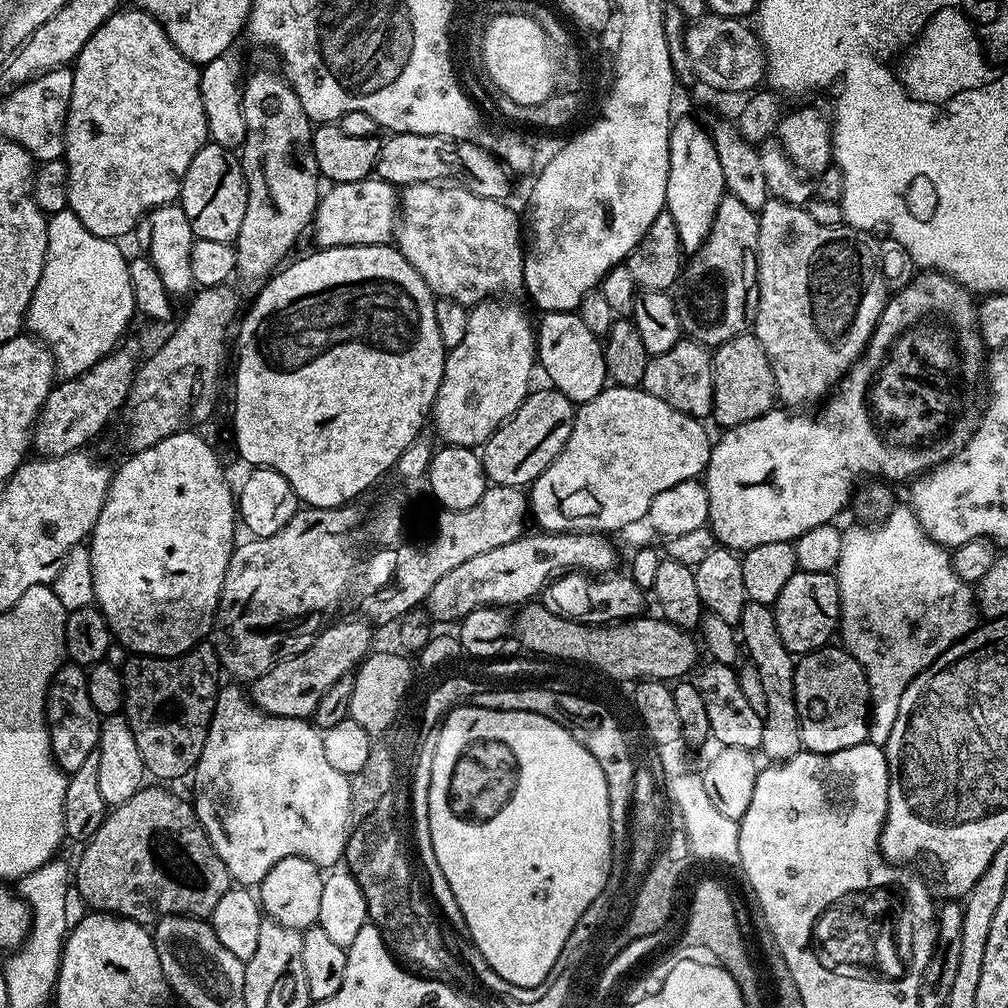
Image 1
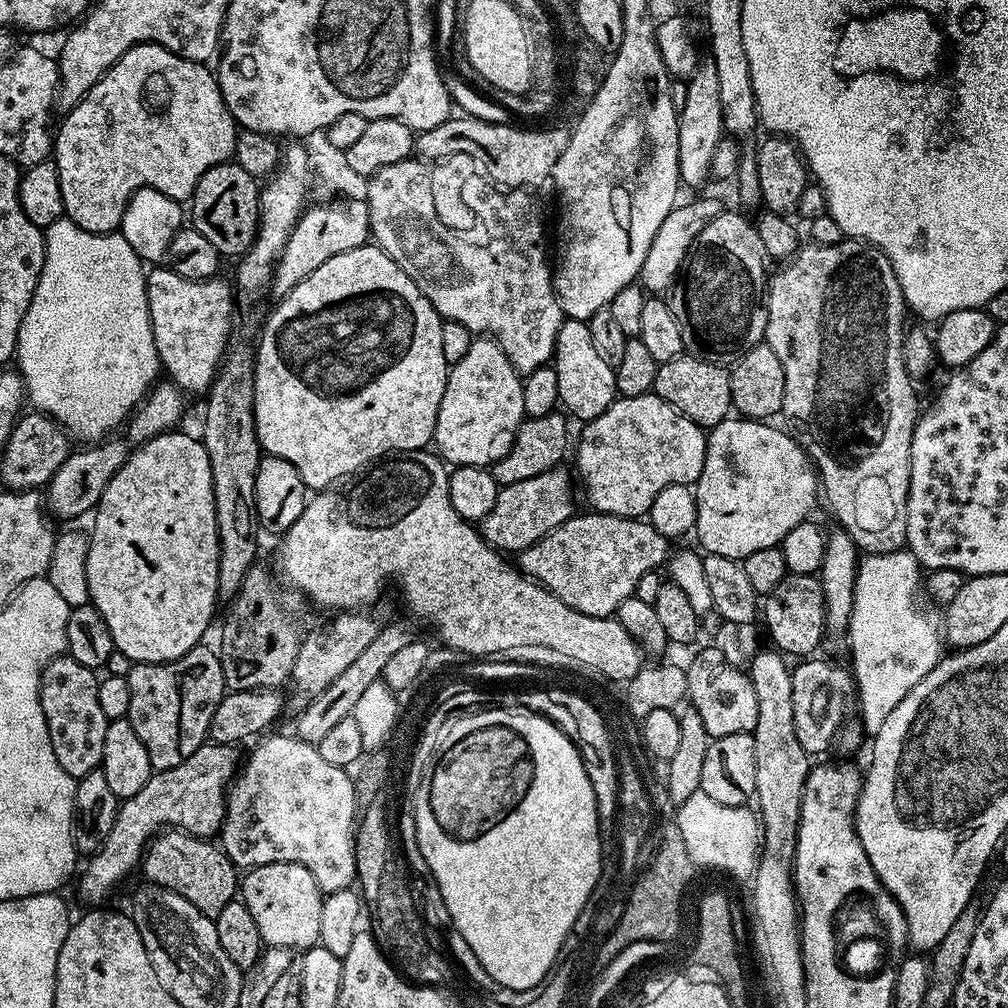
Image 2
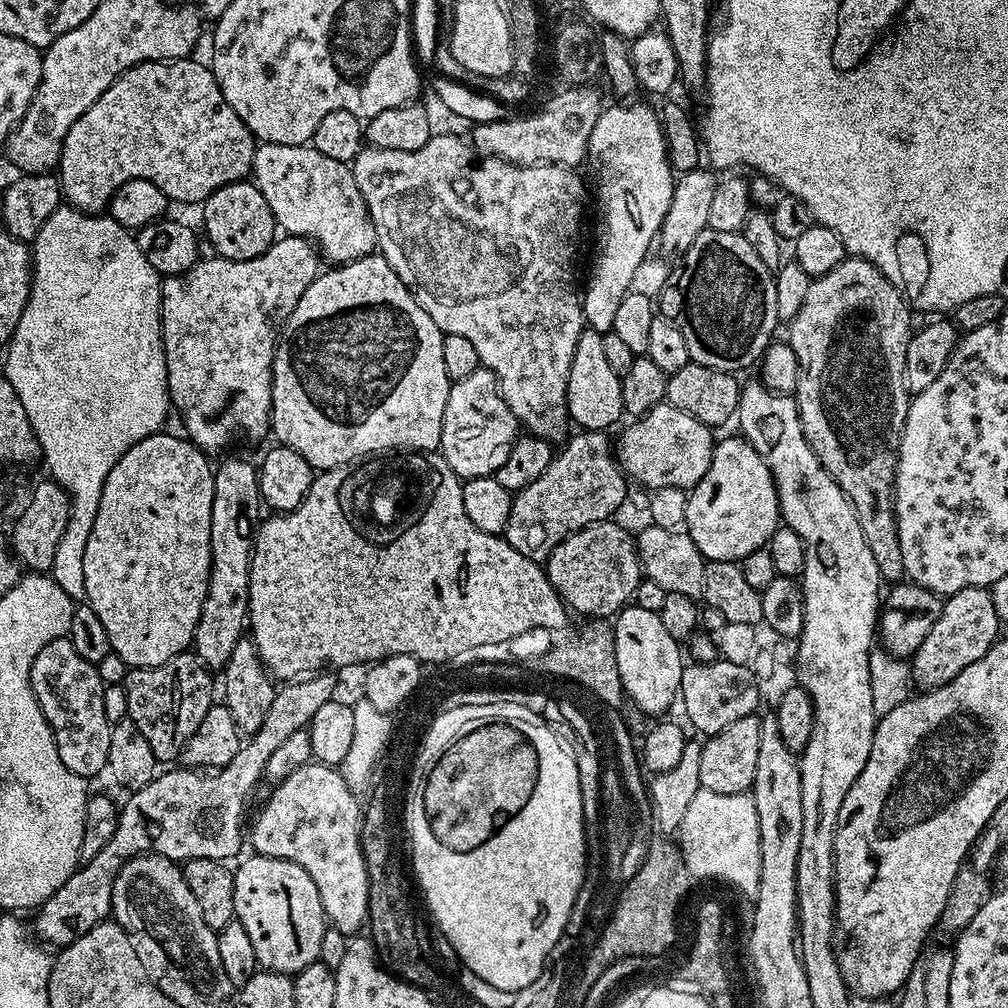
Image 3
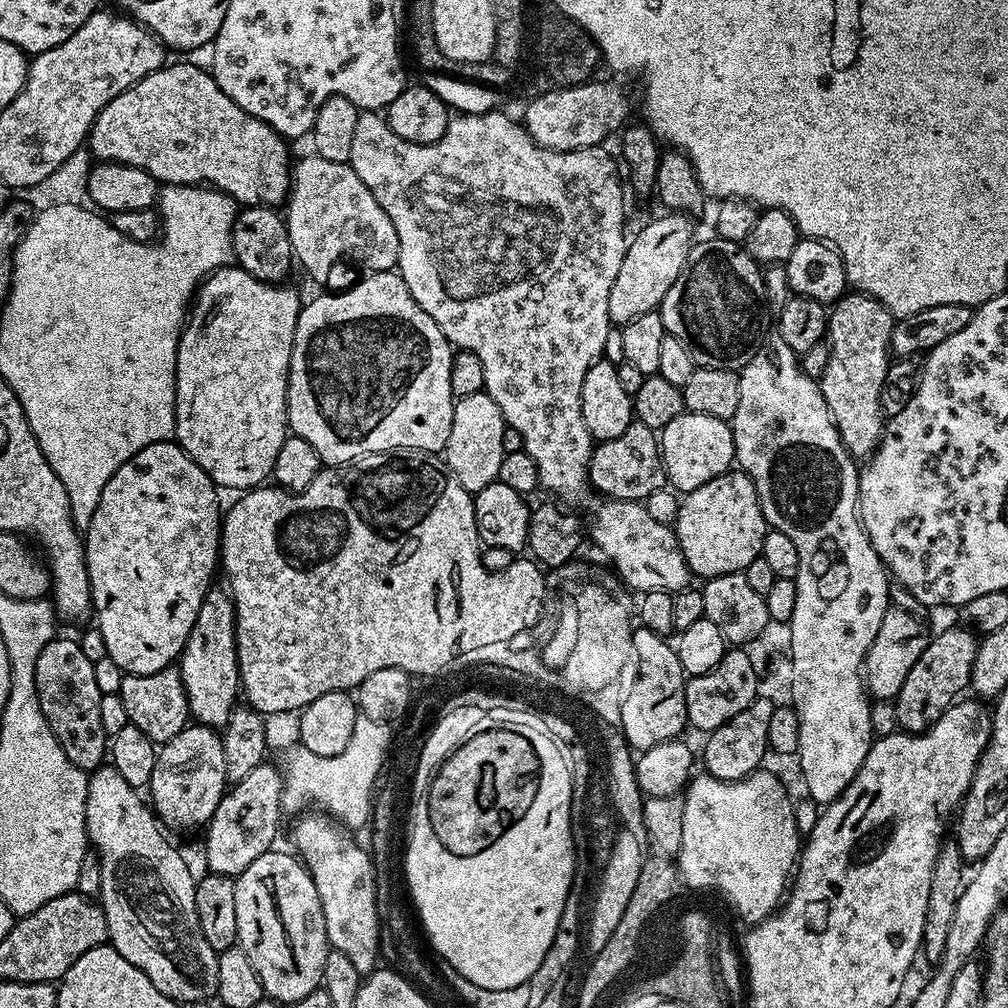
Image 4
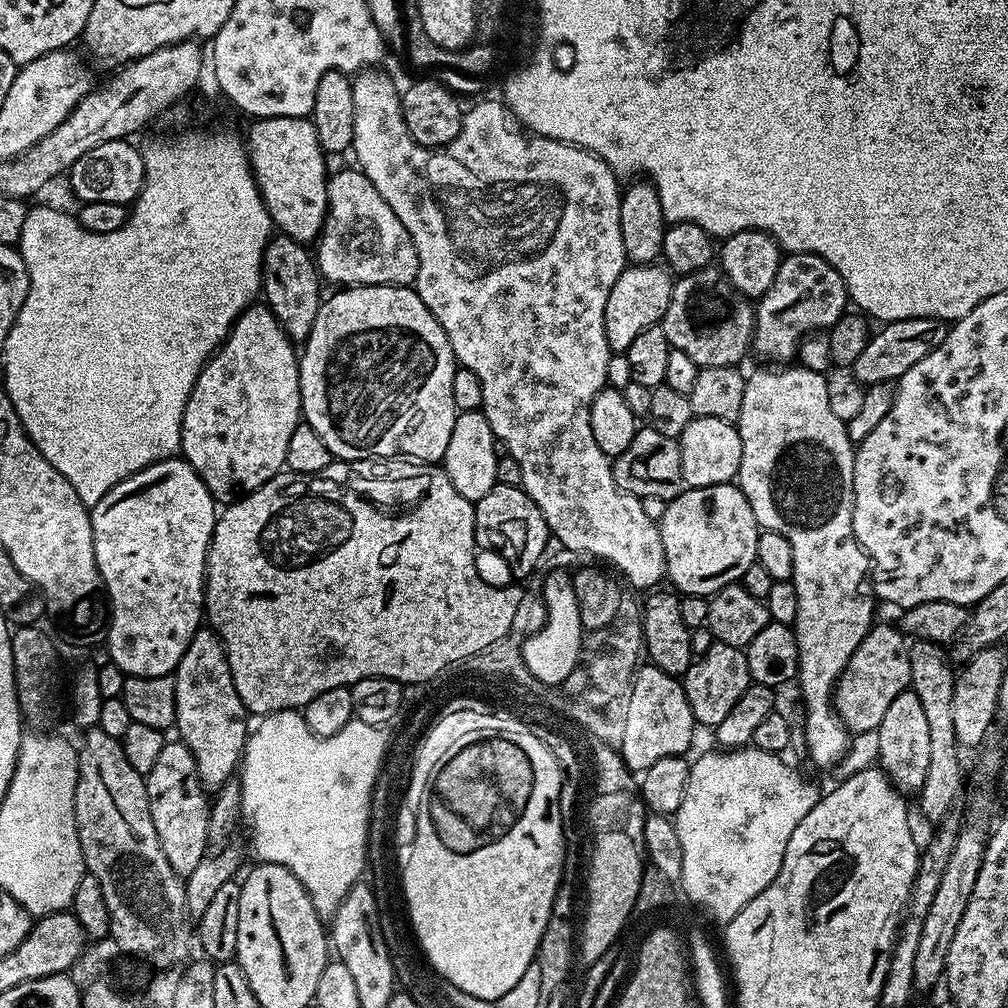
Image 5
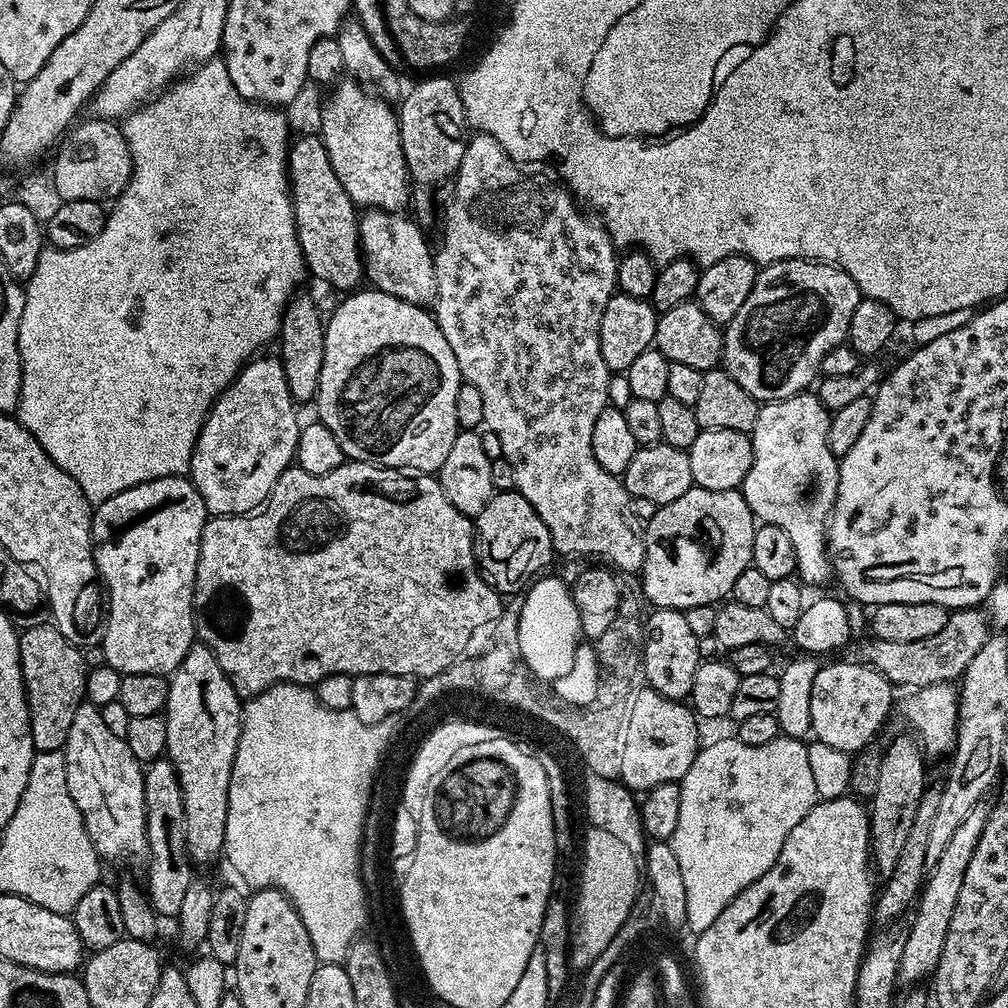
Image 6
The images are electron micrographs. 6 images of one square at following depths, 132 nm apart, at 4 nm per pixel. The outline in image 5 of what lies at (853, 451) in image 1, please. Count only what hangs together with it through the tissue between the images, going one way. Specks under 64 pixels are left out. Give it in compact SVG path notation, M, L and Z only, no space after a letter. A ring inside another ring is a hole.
M735 483L701 488L685 487L674 499L668 501L662 518L658 521L662 550L666 556L666 580L677 593L685 596L712 597L718 590L743 581L746 570L756 563L758 538L762 531L750 510L746 494Z

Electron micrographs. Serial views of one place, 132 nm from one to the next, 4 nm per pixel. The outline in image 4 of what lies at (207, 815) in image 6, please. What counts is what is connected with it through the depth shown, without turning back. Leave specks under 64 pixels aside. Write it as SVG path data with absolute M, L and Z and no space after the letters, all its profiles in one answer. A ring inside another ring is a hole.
M220 588L208 589L198 610L198 618L194 618L194 630L190 630L190 638L178 657L191 719L217 730L227 724L242 692L240 663L236 657L236 608L232 605L231 595Z

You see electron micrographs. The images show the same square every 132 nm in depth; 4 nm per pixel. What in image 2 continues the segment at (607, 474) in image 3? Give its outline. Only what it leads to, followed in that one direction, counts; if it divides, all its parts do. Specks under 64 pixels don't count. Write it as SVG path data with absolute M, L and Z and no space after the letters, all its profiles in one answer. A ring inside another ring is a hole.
M557 466L534 478L503 485L498 494L498 502L494 502L490 514L486 514L486 518L478 524L478 531L485 542L501 553L519 554L534 546L534 542L541 540L546 533L553 532L558 526L565 524L574 515L573 477L570 472L569 476L564 466Z

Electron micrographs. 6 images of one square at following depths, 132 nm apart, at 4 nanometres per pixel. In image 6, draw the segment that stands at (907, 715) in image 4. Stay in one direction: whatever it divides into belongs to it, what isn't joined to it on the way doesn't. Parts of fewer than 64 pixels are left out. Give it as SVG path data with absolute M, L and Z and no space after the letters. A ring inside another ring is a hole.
M911 735L908 736L896 736L889 742L888 749L885 750L884 757L880 760L880 769L876 772L876 789L872 792L872 808L870 804L870 860L874 865L875 871L877 873L881 872L881 874L887 874L894 870L894 866L898 862L898 854L902 854L902 846L906 843L906 834L910 834L910 826L914 826L914 818L918 814L918 806L922 802L926 787L926 779L924 780L925 753L922 751L921 745Z

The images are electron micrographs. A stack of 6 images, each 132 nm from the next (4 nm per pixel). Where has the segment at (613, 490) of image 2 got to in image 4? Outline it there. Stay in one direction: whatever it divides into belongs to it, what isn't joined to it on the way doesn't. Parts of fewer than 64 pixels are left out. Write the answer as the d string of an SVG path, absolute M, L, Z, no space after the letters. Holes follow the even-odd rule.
M684 411L670 422L670 426L659 429L660 453L668 484L677 493L687 494L706 486L710 478L718 478L733 467L736 451L732 437L732 425L722 418L710 418L710 414Z

